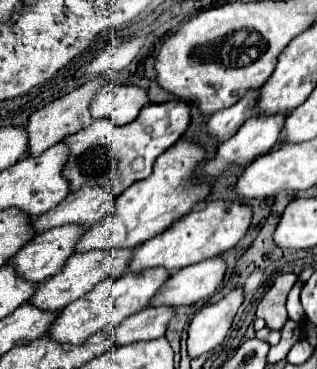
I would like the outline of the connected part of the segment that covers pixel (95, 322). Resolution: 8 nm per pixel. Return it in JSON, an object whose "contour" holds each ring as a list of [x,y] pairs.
{"contour":[[[148,269],[148,273],[140,273],[140,277],[132,277],[130,273],[126,273],[118,279],[104,279],[90,293],[86,293],[84,297],[80,297],[78,301],[70,303],[60,311],[58,319],[48,331],[48,337],[62,343],[82,345],[92,333],[106,327],[116,327],[132,313],[148,307],[148,301],[156,295],[156,289],[160,289],[160,285],[168,281],[168,277],[170,277],[168,269]]]}

